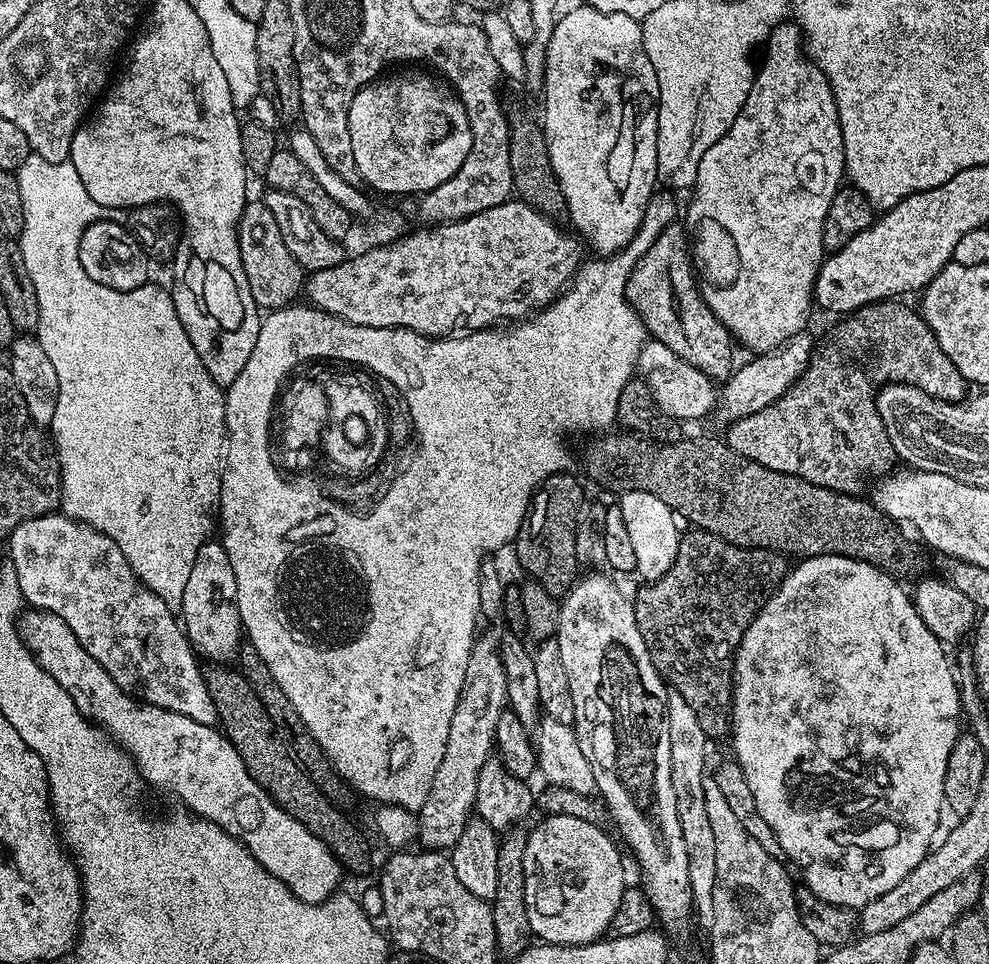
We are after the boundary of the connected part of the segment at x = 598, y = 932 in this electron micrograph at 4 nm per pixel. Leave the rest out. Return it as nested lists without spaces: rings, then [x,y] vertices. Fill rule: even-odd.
[[[544,816],[541,821],[536,829],[528,832],[524,859],[526,918],[530,918],[532,935],[546,944],[591,946],[611,929],[624,897],[624,860],[601,825],[565,816]]]

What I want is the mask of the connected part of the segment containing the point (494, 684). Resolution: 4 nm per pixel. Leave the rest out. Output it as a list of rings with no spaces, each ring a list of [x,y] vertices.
[[[481,631],[469,647],[466,658],[466,674],[460,682],[458,706],[452,708],[450,718],[450,735],[444,739],[442,762],[436,764],[434,778],[428,782],[426,802],[418,805],[418,840],[428,850],[450,850],[462,838],[462,830],[473,817],[476,806],[476,791],[478,790],[478,774],[482,766],[493,755],[496,744],[496,727],[498,718],[509,707],[507,700],[507,684],[505,667],[500,653],[501,633]]]

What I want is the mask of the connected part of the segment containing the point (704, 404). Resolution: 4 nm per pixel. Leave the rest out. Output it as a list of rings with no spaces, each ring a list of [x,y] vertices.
[[[645,339],[636,353],[636,372],[639,379],[648,384],[656,405],[675,420],[700,420],[711,408],[713,411],[717,407],[718,388],[713,380],[702,374],[702,370],[690,366],[690,362],[678,358],[678,354],[674,354],[674,350],[662,342]]]

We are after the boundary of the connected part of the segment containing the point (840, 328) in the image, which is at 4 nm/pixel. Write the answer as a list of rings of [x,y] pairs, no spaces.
[[[896,298],[880,300],[877,304],[867,304],[845,315],[841,319],[844,321],[833,330],[832,337],[821,348],[819,345],[815,349],[806,371],[788,387],[782,398],[727,425],[726,443],[742,454],[742,458],[757,460],[770,470],[797,476],[806,482],[814,482],[814,486],[826,486],[835,492],[859,493],[860,483],[864,480],[864,464],[868,468],[880,468],[894,460],[876,409],[876,394],[881,386],[910,384],[951,404],[965,399],[970,392],[968,381],[958,374],[958,366],[944,356],[942,346],[938,346],[936,336],[924,317],[913,305],[911,308],[908,304],[900,303],[904,302]]]

